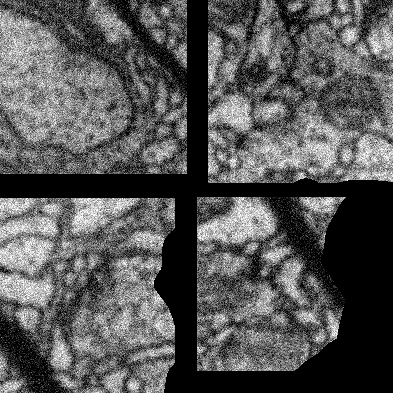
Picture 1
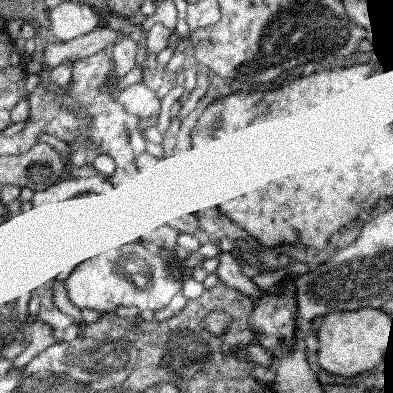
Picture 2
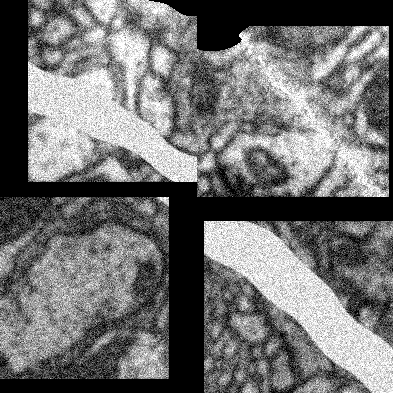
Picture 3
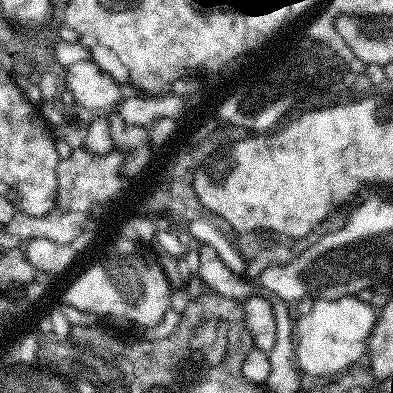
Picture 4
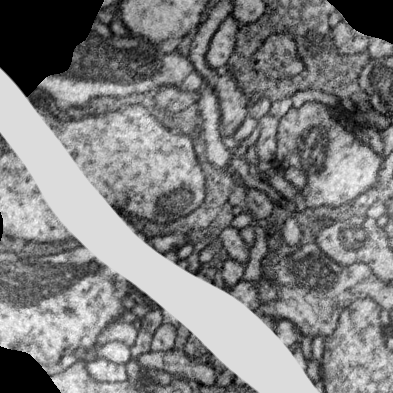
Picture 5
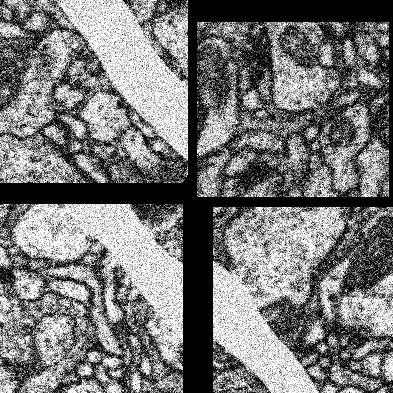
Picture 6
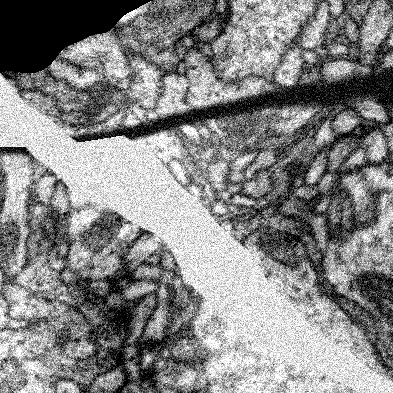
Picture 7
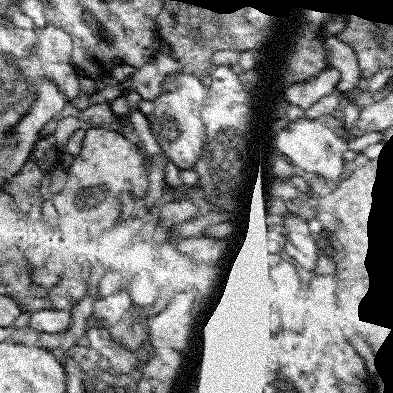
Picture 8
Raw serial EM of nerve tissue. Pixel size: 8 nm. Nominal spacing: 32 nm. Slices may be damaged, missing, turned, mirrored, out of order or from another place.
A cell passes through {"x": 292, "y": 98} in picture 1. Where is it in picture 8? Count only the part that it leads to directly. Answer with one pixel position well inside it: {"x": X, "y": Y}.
{"x": 2, "y": 314}

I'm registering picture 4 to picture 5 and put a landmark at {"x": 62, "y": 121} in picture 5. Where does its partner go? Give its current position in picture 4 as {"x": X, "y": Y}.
{"x": 366, "y": 189}

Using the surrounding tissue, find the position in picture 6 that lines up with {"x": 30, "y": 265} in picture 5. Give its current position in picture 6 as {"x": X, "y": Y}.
{"x": 364, "y": 248}

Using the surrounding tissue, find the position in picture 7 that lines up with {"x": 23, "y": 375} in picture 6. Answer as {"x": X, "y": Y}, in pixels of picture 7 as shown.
{"x": 38, "y": 304}

